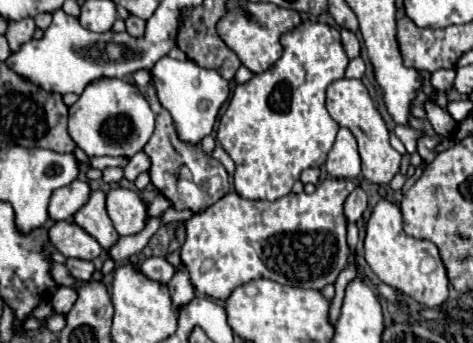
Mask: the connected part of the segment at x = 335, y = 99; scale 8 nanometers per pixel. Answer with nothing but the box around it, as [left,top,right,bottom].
[326,77,402,185]

